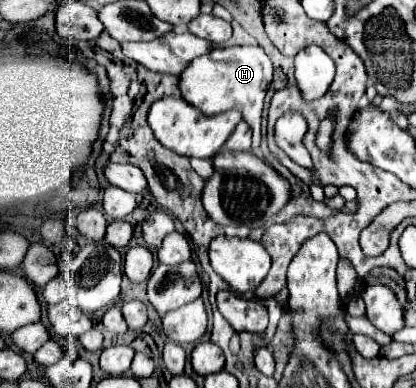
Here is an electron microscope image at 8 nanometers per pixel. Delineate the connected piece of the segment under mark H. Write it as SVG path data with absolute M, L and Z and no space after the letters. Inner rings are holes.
M259 45L253 47L215 47L211 53L193 59L187 69L179 77L179 89L187 103L203 111L205 115L217 115L229 109L237 109L243 113L243 119L251 125L252 149L257 155L261 143L261 113L263 113L263 101L269 89L269 83L273 79L273 63L265 55L265 51ZM219 105L245 105L245 107L219 107Z

